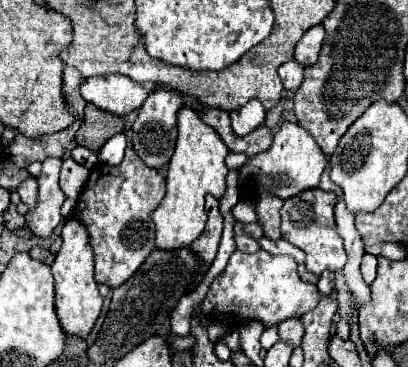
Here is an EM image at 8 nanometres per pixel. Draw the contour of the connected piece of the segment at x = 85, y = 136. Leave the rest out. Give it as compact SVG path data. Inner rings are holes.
M85 105L83 125L75 135L75 141L91 151L99 151L105 141L117 133L123 133L123 119L119 115L111 115L107 111L97 109L95 105Z

